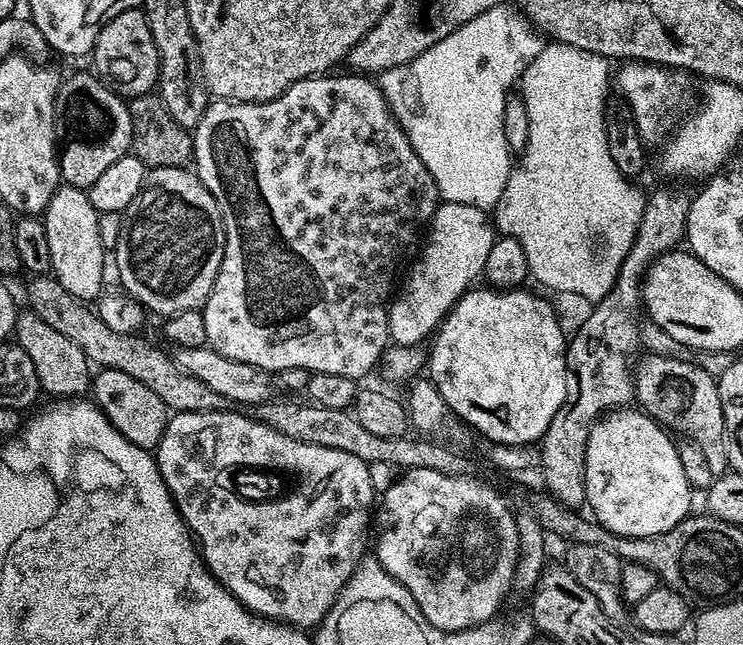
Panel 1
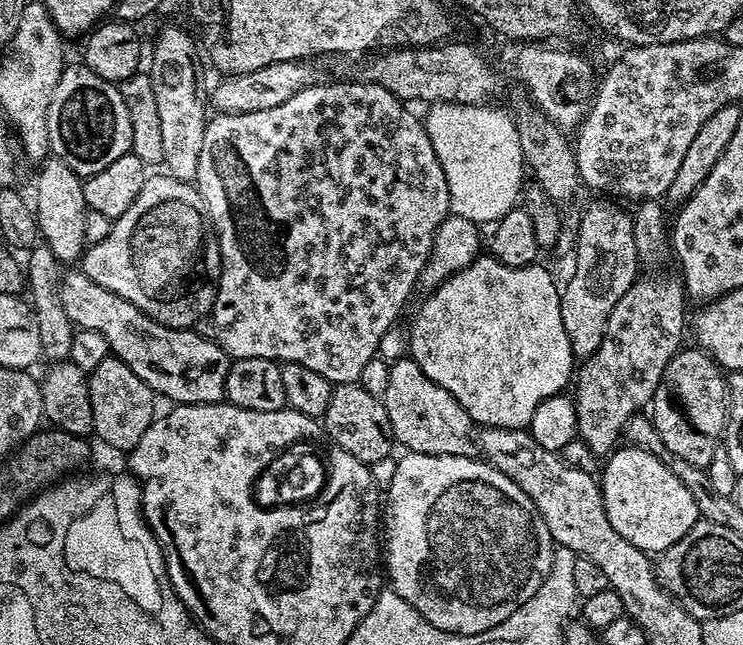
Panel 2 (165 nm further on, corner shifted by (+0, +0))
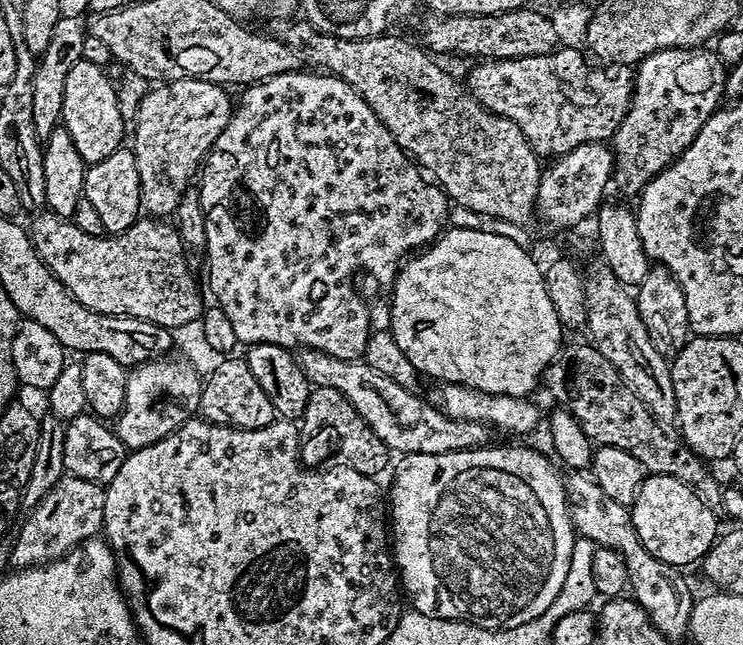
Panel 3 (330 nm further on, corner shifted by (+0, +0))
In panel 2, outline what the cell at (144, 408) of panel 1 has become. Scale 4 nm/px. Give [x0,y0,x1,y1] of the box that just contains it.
[88,354,158,454]

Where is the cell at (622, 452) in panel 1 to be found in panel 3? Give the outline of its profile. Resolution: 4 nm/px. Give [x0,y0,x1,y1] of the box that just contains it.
[630,475,718,566]

